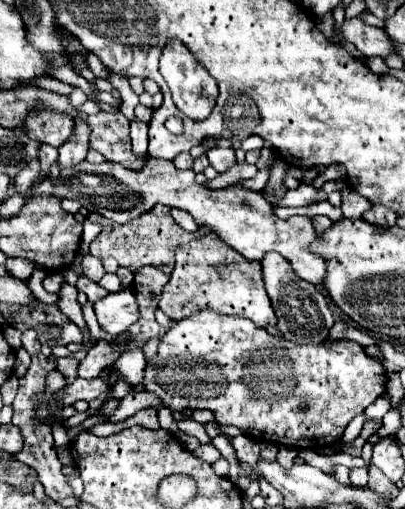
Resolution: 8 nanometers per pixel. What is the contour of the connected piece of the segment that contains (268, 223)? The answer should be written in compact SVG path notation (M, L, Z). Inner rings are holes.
M148 159L144 171L128 171L118 163L110 163L110 177L122 185L124 189L124 207L110 209L106 205L106 217L118 223L128 223L134 217L150 211L154 205L162 203L168 207L178 207L190 213L198 227L204 227L218 235L226 245L236 249L248 261L262 261L266 253L280 253L294 269L300 279L310 281L316 287L322 287L324 279L324 259L308 253L308 245L314 241L316 231L312 227L310 217L290 217L286 221L274 217L272 205L268 201L246 187L228 187L228 189L208 189L194 181L194 171L176 169L172 161Z

